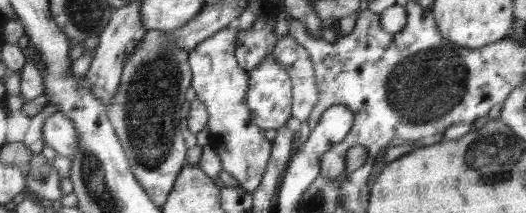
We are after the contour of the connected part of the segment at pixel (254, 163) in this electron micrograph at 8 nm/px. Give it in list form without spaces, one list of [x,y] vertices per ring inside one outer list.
[[[237,21],[214,32],[196,45],[189,53],[188,64],[191,68],[191,86],[196,92],[195,97],[204,103],[209,115],[207,125],[212,135],[211,144],[220,158],[222,169],[230,173],[242,189],[253,193],[266,172],[273,142],[266,138],[260,126],[256,126],[246,103],[250,75],[237,65],[236,36]]]

